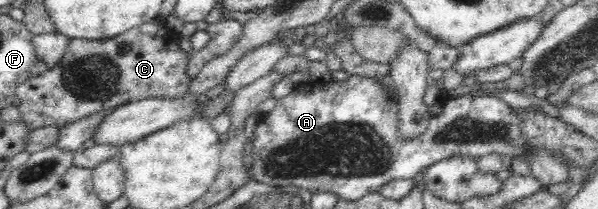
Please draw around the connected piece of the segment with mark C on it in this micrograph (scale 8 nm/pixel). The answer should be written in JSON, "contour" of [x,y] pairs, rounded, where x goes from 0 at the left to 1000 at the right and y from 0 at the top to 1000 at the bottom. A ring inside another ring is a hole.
{"contour":[[[261,86],[181,187],[117,182],[110,249],[104,258],[97,306],[30,407],[28,459],[33,498],[28,512],[37,555],[37,584],[50,622],[84,612],[84,603],[100,612],[157,550],[159,536],[191,522],[226,478],[308,459],[314,445],[314,402],[319,383],[311,359],[311,316],[314,316],[319,263],[298,225],[301,182],[299,148],[286,139],[274,105],[263,100]],[[204,201],[217,211],[217,244],[212,258],[197,244],[197,220]]]}

